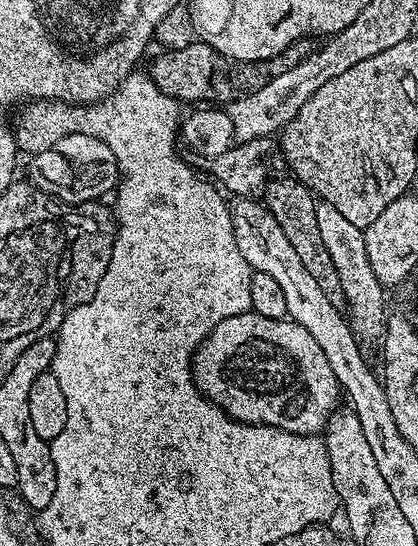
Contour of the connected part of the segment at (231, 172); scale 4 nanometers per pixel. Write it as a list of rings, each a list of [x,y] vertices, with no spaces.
[[[195,108],[192,110],[195,111],[188,118],[186,115],[179,123],[177,131],[179,157],[192,168],[198,168],[200,171],[208,170],[203,172],[210,175],[228,195],[258,195],[272,177],[271,169],[275,166],[275,158],[277,162],[281,154],[276,139],[268,137],[233,144],[233,124],[230,123],[226,109]]]

